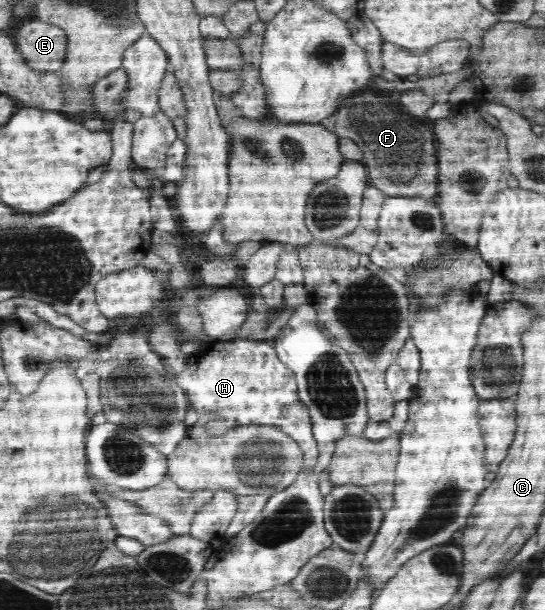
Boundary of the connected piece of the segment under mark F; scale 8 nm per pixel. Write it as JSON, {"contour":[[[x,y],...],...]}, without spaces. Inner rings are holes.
{"contour":[[[370,92],[346,97],[341,106],[321,124],[340,138],[348,138],[364,151],[361,163],[365,166],[370,185],[387,196],[434,197],[438,193],[437,146],[432,129],[434,120],[410,113],[400,98],[376,96]],[[416,139],[416,143],[414,143]],[[428,161],[428,163],[426,163]]]}

